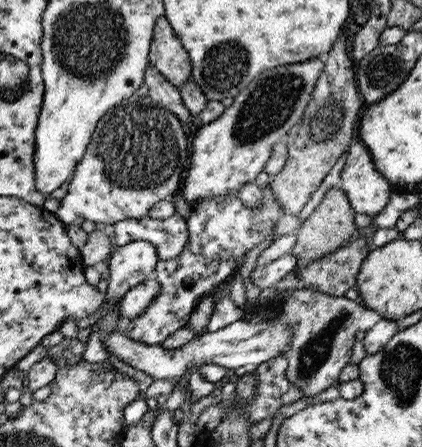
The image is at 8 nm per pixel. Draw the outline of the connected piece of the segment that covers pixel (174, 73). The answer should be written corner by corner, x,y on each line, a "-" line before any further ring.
164,16
159,17
155,23
148,65
160,70
178,89
191,77
192,65
188,53

